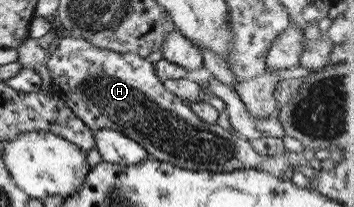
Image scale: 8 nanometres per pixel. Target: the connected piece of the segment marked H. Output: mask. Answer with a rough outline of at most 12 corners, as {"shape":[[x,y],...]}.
{"shape":[[60,38],[51,91],[92,131],[191,171],[261,169],[132,53]]}

